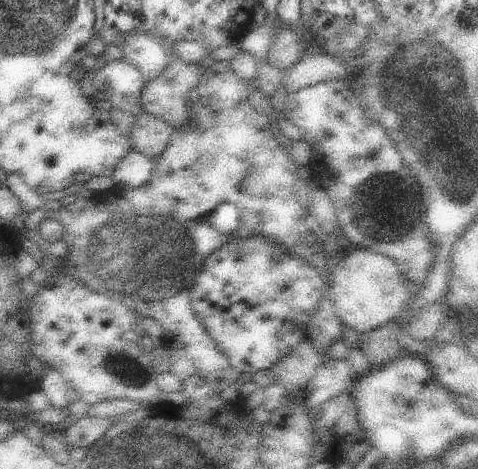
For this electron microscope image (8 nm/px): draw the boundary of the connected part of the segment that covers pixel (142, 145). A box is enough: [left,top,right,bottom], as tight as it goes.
[130,112,175,158]

